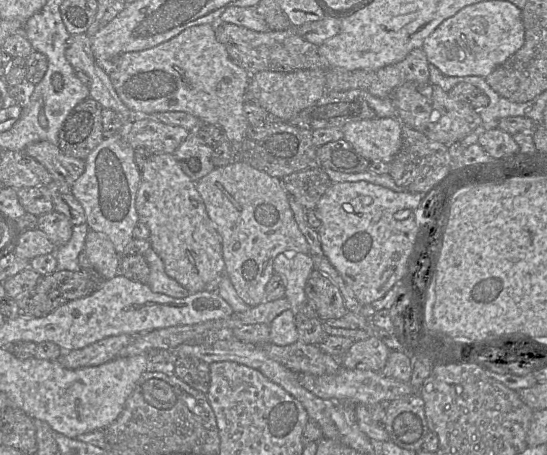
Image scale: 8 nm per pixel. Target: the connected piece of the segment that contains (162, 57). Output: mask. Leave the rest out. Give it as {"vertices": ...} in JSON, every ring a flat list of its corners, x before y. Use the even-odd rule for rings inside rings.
{"vertices":[[215,25,193,26,155,47,124,53,120,56,118,69,108,75,119,98,135,117,146,117,166,111,187,112,201,123,221,126,226,132,228,142,232,143,240,157,240,145,250,127,243,109,250,74,231,60,224,45,216,38]]}

